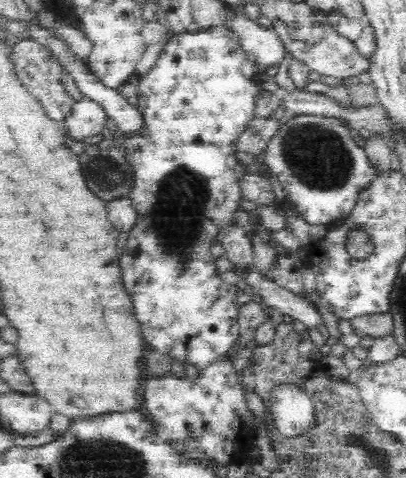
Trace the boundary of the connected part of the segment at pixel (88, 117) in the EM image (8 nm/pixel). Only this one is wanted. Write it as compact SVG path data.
M83 97L77 101L72 108L71 115L63 121L71 137L83 139L83 137L92 137L99 134L106 125L108 115L101 104Z

